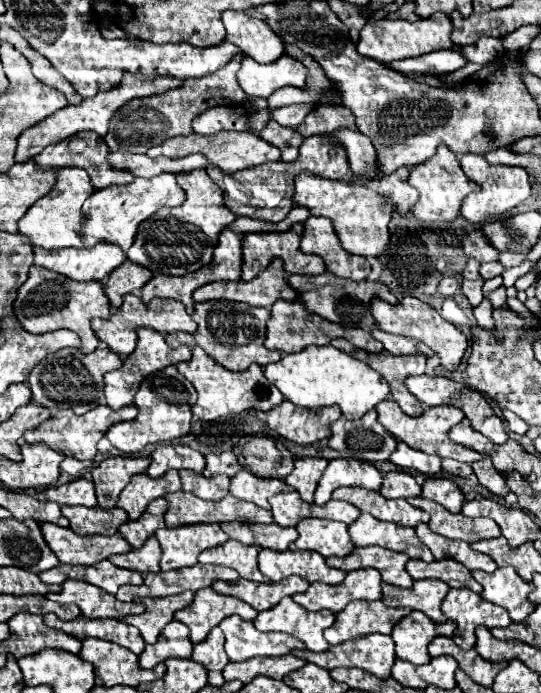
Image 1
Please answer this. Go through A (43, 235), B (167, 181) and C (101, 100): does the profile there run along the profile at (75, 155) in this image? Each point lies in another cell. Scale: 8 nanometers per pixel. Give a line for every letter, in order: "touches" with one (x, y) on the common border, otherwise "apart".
A: touches (81, 168)
B: touches (115, 185)
C: touches (67, 138)

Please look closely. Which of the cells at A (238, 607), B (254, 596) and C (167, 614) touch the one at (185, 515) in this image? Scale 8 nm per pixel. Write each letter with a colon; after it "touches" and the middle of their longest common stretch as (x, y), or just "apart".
A: apart
B: apart
C: apart

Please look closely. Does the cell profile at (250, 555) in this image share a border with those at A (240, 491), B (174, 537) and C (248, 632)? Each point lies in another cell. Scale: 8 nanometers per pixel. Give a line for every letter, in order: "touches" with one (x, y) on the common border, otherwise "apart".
A: apart
B: touches (214, 546)
C: apart

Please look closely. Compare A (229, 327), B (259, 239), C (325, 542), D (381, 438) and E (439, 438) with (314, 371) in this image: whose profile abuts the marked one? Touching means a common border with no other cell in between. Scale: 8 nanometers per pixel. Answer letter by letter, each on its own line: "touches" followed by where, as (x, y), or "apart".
A: touches (274, 362)
B: apart
C: apart
D: touches (357, 418)
E: touches (381, 401)

